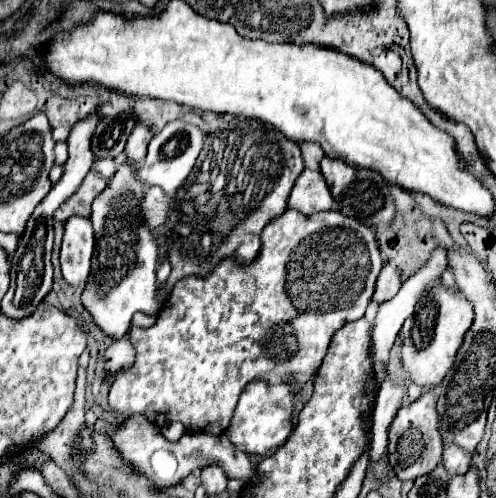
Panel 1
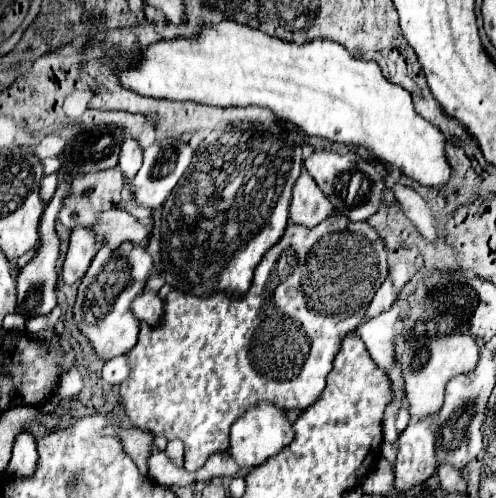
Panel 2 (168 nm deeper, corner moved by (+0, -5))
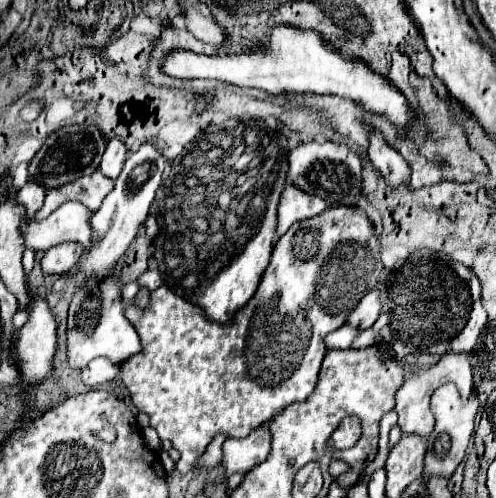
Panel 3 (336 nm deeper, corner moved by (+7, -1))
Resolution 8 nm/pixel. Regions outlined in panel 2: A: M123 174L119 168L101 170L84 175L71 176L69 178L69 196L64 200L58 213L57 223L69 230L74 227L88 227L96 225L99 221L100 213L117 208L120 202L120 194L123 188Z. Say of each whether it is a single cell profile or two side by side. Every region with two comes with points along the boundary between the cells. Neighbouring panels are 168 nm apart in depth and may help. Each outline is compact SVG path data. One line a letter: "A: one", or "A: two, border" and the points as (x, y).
A: one

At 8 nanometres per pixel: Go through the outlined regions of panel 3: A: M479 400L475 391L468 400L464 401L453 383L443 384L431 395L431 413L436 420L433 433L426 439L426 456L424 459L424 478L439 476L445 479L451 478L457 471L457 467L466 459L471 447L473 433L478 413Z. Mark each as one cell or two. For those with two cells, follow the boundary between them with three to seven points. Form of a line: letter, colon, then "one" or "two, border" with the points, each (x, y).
A: one

